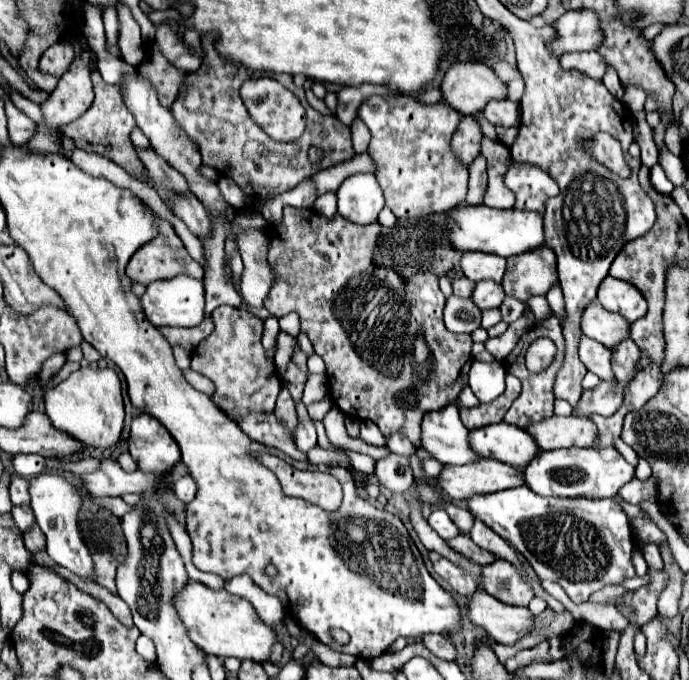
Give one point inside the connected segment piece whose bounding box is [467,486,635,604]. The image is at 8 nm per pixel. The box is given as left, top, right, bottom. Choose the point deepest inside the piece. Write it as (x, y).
(595, 549)

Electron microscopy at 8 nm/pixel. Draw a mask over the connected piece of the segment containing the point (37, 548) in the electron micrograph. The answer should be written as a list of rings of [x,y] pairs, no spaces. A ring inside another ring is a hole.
[[[33,522],[33,526],[23,534],[23,538],[25,538],[25,544],[31,550],[31,554],[45,550],[45,536],[43,536],[43,532],[41,532],[37,522]]]

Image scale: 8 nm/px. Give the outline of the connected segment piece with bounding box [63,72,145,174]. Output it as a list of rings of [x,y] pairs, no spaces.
[[[93,72],[91,74],[91,80],[93,80],[93,90],[95,90],[93,104],[89,106],[89,110],[83,116],[79,116],[75,122],[67,124],[63,128],[63,134],[67,138],[73,138],[75,144],[77,144],[77,148],[85,148],[85,150],[95,152],[99,156],[107,156],[109,160],[113,160],[115,164],[119,164],[123,170],[127,170],[131,174],[143,172],[145,168],[143,168],[141,160],[137,158],[135,148],[133,148],[133,144],[129,140],[129,132],[135,126],[135,118],[125,108],[119,86],[105,84],[103,78],[99,76],[99,72]]]

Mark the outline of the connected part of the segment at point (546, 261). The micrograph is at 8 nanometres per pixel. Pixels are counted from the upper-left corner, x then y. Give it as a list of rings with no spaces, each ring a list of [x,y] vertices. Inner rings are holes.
[[[543,246],[535,248],[535,252],[525,252],[523,256],[509,256],[501,286],[505,296],[527,302],[531,296],[545,296],[555,282],[555,252]]]

